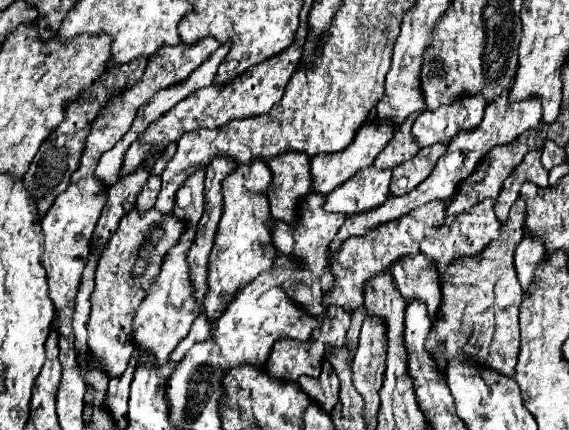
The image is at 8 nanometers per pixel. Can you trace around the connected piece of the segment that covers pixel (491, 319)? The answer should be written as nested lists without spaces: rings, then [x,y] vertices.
[[[517,199],[509,219],[501,227],[499,239],[491,241],[481,255],[459,259],[441,275],[443,303],[425,345],[431,357],[437,355],[439,343],[445,343],[447,361],[457,353],[465,353],[473,363],[491,367],[503,375],[513,375],[519,355],[519,303],[523,301],[523,289],[513,267],[513,253],[523,239],[523,221],[525,201]]]

